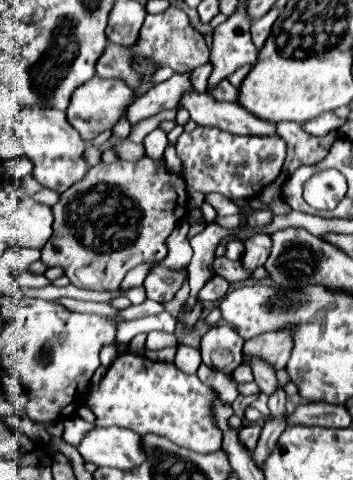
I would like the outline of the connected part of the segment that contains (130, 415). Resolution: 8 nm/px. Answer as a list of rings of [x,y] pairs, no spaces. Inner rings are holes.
[[[124,352],[106,370],[100,384],[90,392],[86,404],[96,414],[96,426],[122,426],[136,434],[160,434],[174,444],[200,454],[220,450],[222,432],[214,424],[210,404],[218,394],[202,384],[196,374],[184,374],[176,364],[152,362],[142,354]],[[154,366],[164,366],[154,374]]]

